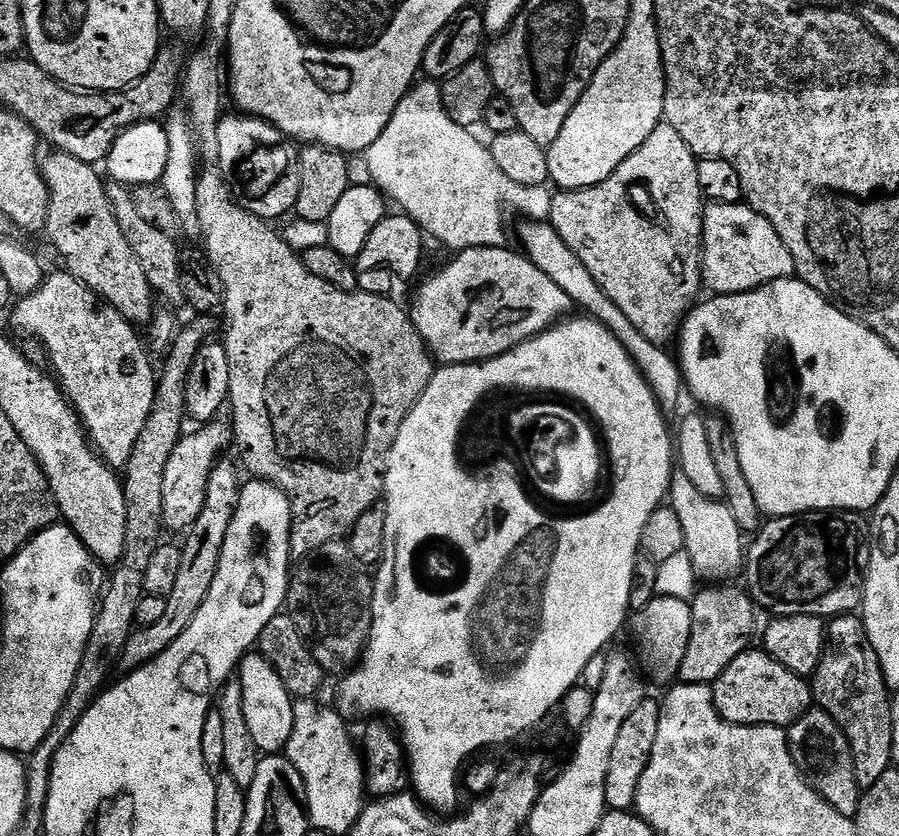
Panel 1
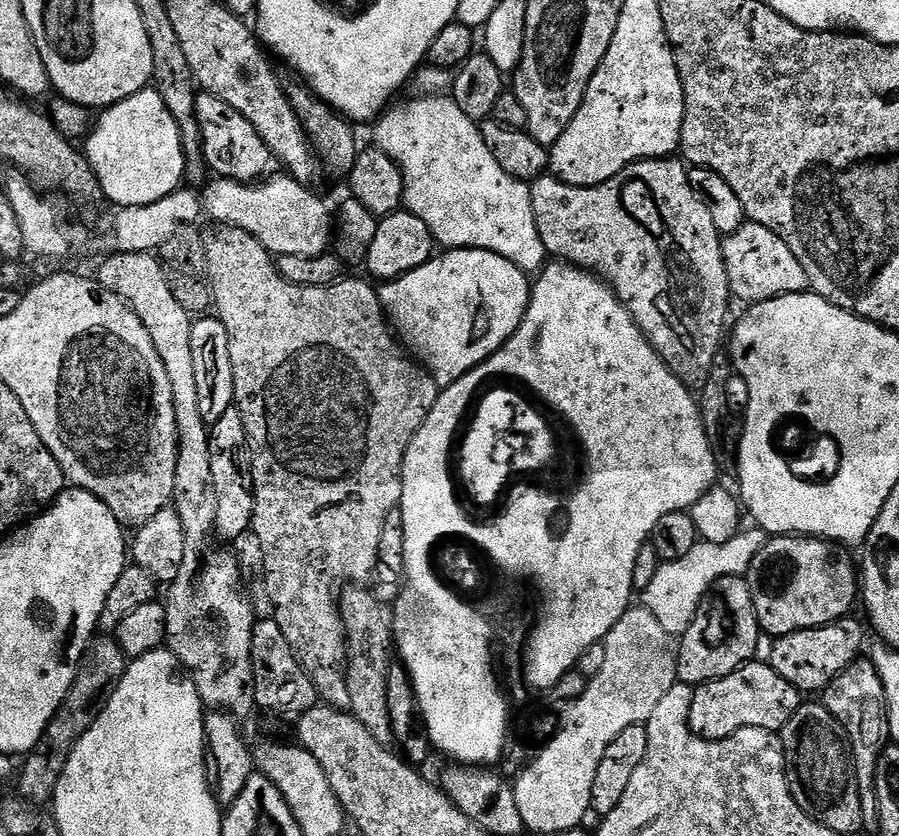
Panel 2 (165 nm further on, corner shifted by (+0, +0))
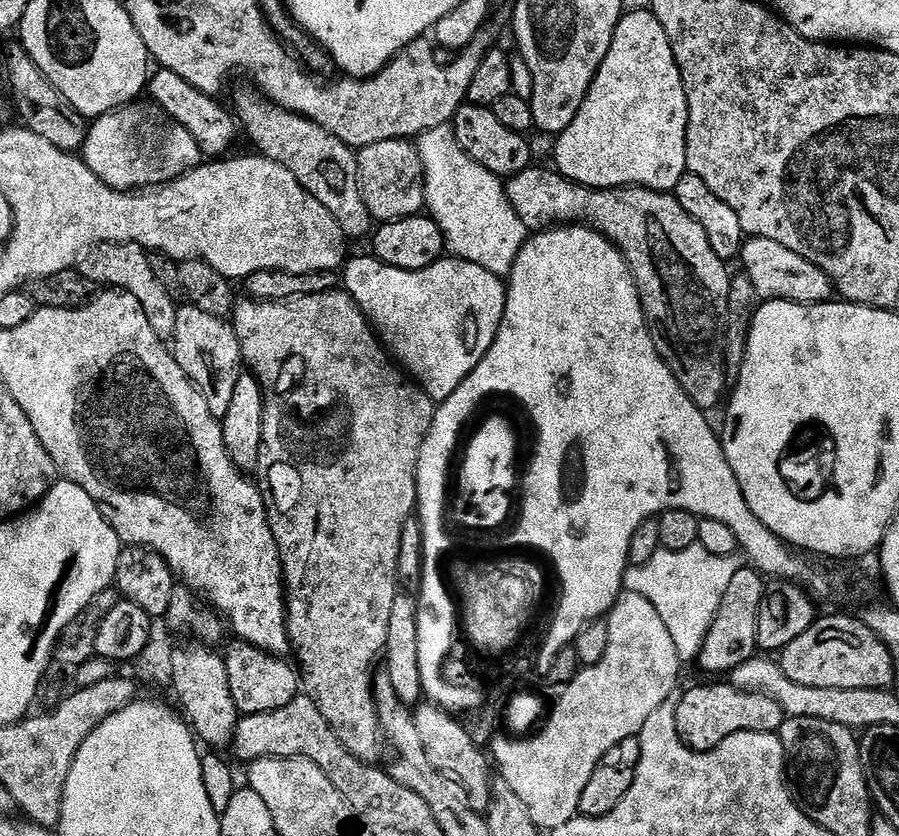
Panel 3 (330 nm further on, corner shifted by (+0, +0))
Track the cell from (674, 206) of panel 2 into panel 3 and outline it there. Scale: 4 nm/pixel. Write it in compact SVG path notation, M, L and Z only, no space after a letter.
M533 166L522 170L522 174L507 177L506 191L510 206L514 206L518 218L522 218L532 234L557 226L580 225L593 228L607 237L624 255L632 272L640 295L640 305L648 320L648 329L658 354L663 356L682 390L686 390L688 397L699 408L711 410L718 407L720 399L721 404L725 399L726 389L730 384L724 369L724 327L732 276L725 260L714 254L714 249L706 239L706 230L702 230L702 226L698 226L698 222L694 222L694 218L690 218L690 214L682 210L671 192L655 192L649 188L593 190L574 184L551 167L548 168Z

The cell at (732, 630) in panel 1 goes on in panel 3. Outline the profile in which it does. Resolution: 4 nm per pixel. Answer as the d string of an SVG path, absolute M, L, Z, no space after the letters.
M741 566L738 574L734 574L730 587L722 598L722 606L718 606L718 614L706 634L706 642L702 642L702 650L698 657L698 665L700 664L702 671L731 674L738 666L742 666L742 662L757 655L758 618L765 591L765 577L755 568Z

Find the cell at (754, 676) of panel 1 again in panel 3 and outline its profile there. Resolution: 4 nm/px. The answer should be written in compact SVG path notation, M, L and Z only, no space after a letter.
M700 684L681 695L676 711L678 738L694 752L709 752L726 738L739 732L774 732L779 733L786 717L782 706L766 694L743 692L732 685Z

